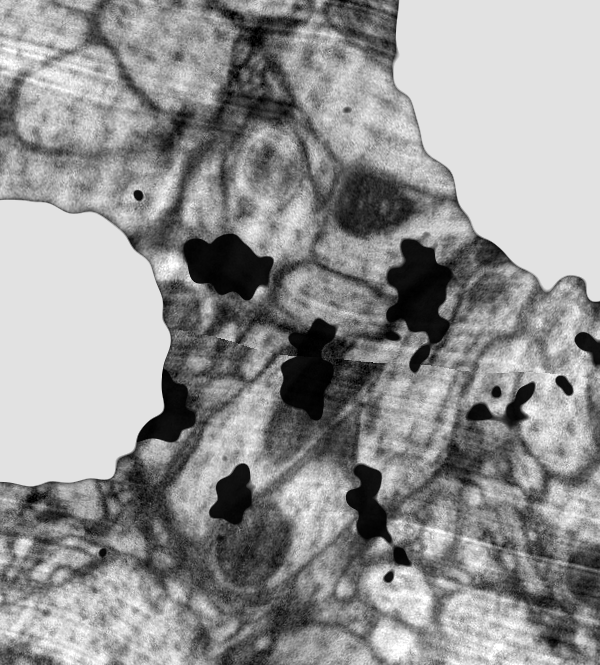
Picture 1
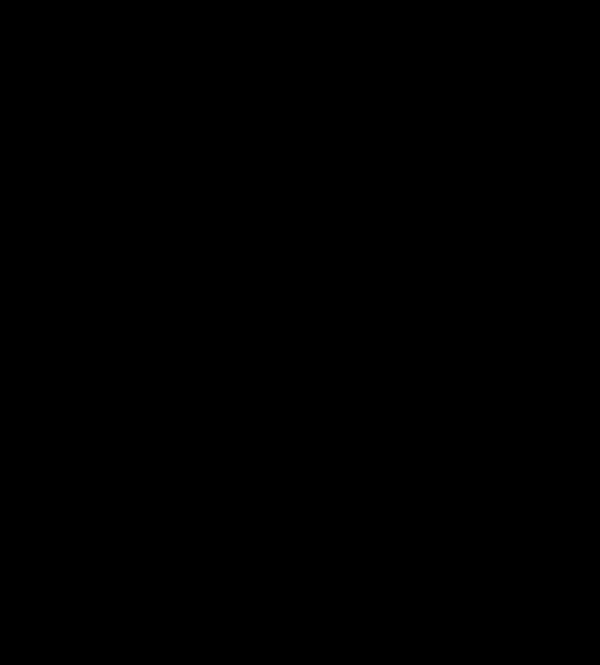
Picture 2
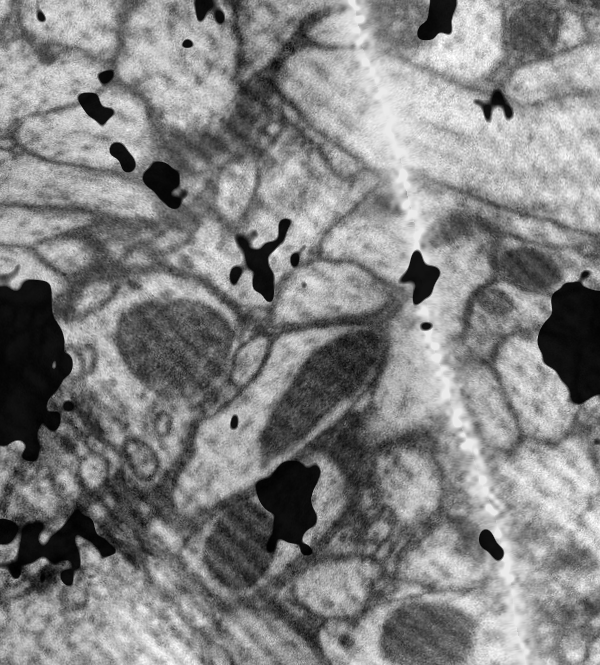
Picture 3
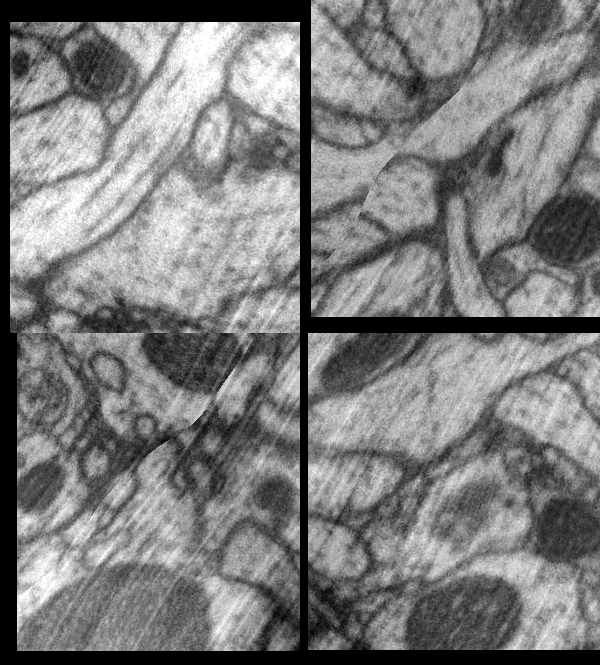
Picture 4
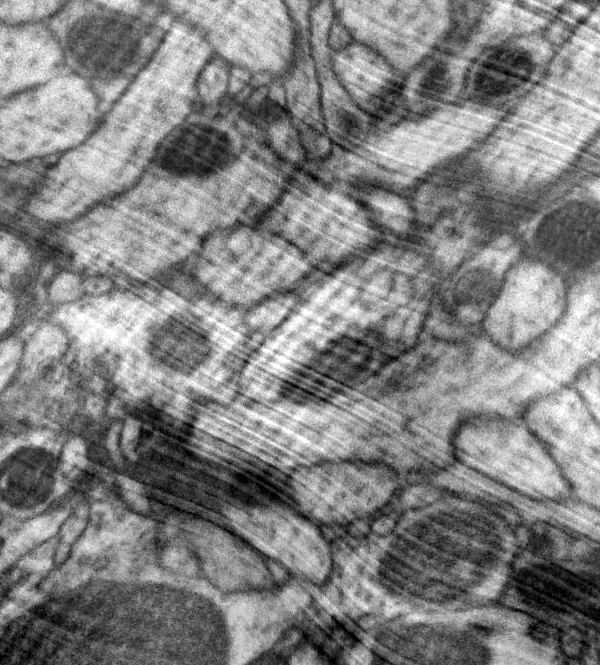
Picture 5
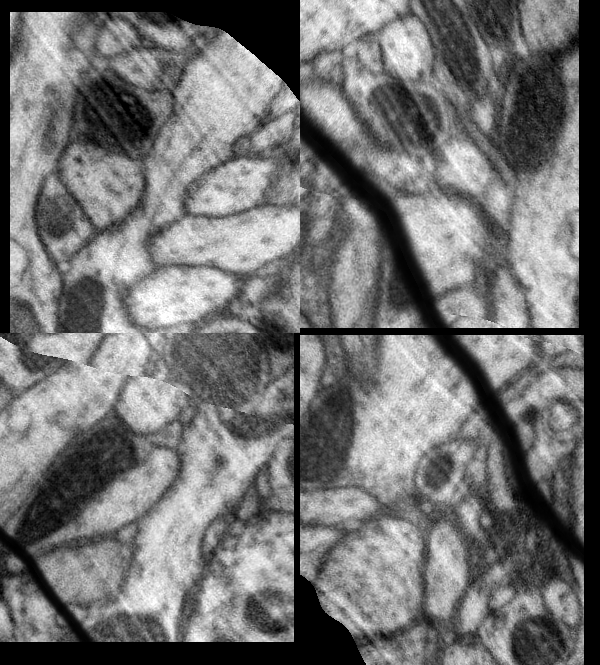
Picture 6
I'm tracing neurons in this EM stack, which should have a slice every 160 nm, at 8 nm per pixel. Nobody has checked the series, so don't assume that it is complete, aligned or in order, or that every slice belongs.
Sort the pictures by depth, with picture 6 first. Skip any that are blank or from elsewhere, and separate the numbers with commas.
6, 5, 4, 3, 1

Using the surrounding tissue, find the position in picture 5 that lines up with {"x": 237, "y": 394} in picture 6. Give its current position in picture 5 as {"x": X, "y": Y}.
{"x": 419, "y": 598}

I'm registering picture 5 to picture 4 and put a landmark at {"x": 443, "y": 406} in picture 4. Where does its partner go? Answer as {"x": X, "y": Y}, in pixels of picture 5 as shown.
{"x": 421, "y": 441}

